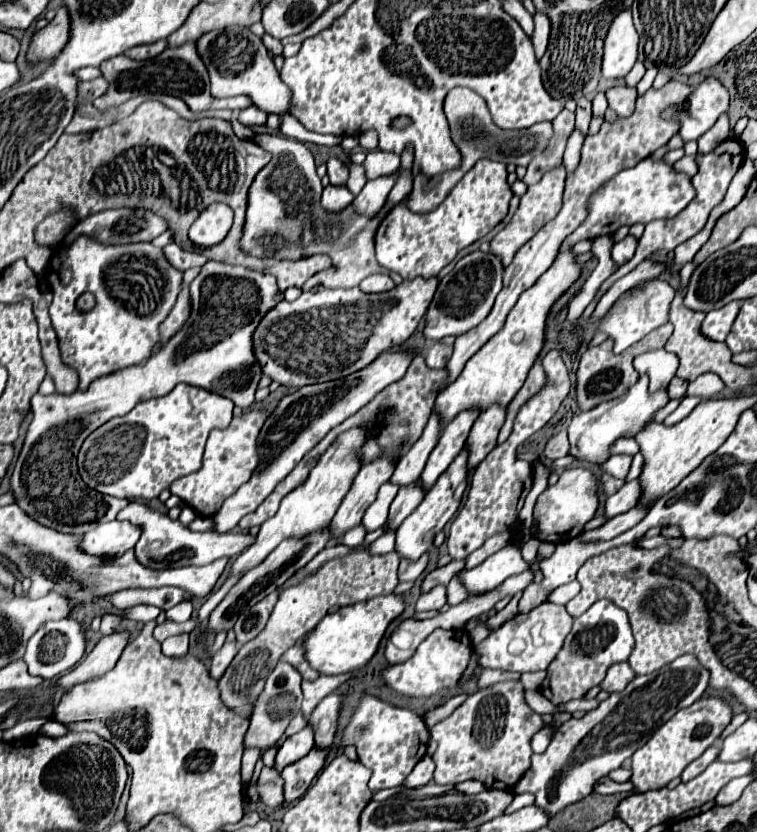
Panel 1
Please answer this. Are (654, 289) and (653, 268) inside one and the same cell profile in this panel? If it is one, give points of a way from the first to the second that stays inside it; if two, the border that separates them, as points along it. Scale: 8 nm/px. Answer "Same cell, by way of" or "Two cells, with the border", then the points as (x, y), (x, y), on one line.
Two cells, with the border (642, 284), (644, 284), (646, 281), (661, 277)

